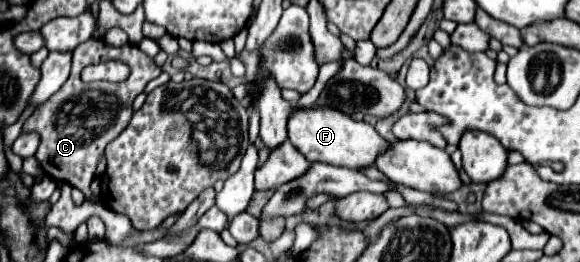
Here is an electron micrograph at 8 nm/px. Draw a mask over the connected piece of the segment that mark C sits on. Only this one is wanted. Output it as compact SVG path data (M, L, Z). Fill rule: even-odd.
M88 39L80 43L74 49L72 71L68 81L48 101L44 101L22 125L22 133L34 131L40 135L40 145L34 157L38 159L42 171L56 181L64 181L80 189L84 193L84 201L100 203L98 197L92 197L90 185L96 175L96 167L100 159L104 157L104 149L112 139L116 139L128 127L134 115L132 101L136 99L136 95L140 95L146 83L150 79L156 79L160 73L162 73L162 67L158 67L152 57L142 53L137 45L112 47L102 39ZM110 59L118 59L130 65L132 73L126 81L122 83L106 83L106 81L82 83L80 81L80 71L88 63L100 63Z

